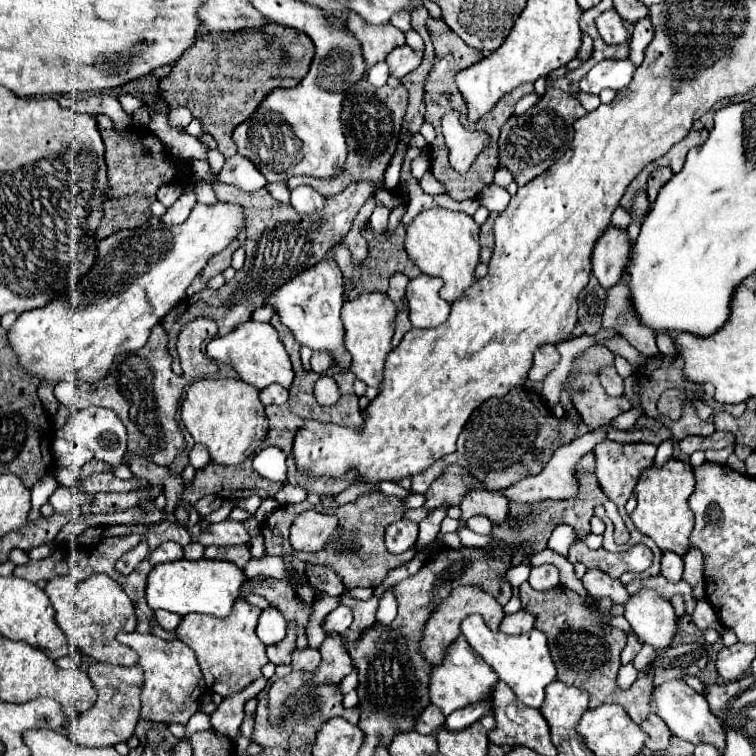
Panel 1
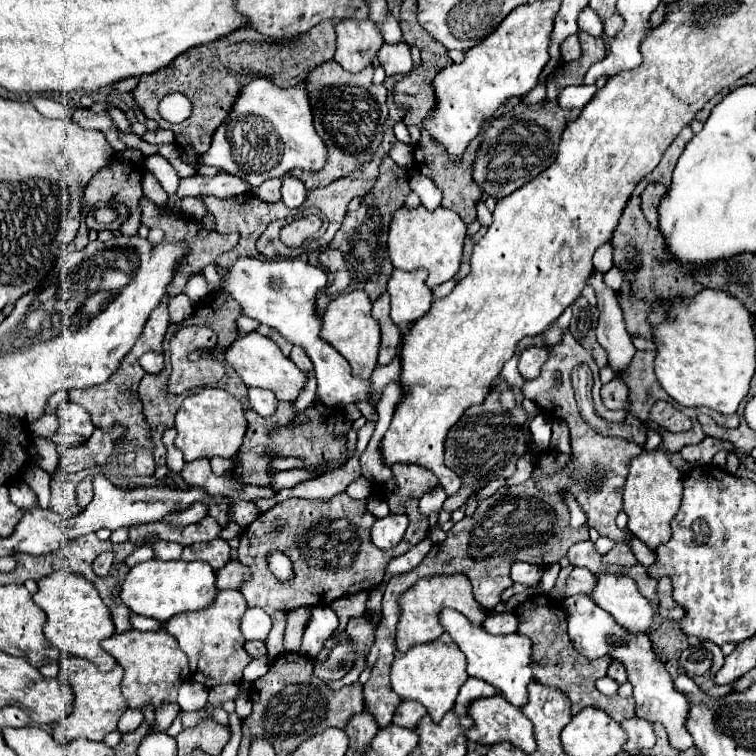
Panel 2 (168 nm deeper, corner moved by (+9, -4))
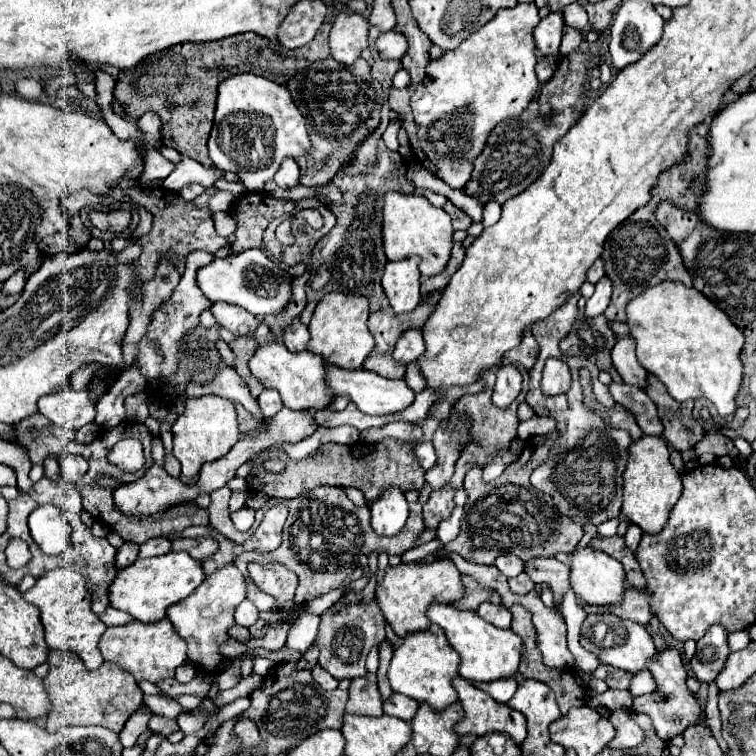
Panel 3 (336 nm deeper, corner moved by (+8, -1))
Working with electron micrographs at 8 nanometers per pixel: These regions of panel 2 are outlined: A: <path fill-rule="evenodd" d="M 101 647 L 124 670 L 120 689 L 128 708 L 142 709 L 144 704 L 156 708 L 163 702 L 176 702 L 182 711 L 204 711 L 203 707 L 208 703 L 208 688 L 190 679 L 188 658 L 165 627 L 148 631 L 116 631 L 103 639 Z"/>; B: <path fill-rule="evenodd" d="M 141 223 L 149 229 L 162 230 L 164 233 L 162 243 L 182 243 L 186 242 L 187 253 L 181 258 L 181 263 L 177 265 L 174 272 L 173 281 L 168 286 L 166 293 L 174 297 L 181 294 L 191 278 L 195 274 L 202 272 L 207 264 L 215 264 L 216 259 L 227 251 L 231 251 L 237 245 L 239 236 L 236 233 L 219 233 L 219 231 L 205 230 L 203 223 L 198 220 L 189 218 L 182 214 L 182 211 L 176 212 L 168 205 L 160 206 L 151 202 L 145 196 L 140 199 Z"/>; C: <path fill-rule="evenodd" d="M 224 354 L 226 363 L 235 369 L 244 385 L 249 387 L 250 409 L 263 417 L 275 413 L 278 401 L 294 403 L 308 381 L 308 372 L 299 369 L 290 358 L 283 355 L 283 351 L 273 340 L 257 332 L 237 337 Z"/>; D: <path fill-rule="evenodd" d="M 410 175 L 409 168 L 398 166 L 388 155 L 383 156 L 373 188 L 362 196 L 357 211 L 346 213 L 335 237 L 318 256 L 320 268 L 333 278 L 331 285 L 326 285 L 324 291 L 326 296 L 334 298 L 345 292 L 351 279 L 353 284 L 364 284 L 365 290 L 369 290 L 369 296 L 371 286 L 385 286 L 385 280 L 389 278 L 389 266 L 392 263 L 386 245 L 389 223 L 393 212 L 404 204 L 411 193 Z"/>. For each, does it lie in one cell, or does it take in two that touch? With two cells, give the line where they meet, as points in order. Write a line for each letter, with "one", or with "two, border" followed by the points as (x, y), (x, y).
A: two, border (190, 679), (183, 681), (177, 687), (177, 702)
B: one
C: two, border (249, 387), (269, 389), (278, 400)
D: two, border (327, 248), (335, 248), (342, 253), (344, 264), (352, 278)

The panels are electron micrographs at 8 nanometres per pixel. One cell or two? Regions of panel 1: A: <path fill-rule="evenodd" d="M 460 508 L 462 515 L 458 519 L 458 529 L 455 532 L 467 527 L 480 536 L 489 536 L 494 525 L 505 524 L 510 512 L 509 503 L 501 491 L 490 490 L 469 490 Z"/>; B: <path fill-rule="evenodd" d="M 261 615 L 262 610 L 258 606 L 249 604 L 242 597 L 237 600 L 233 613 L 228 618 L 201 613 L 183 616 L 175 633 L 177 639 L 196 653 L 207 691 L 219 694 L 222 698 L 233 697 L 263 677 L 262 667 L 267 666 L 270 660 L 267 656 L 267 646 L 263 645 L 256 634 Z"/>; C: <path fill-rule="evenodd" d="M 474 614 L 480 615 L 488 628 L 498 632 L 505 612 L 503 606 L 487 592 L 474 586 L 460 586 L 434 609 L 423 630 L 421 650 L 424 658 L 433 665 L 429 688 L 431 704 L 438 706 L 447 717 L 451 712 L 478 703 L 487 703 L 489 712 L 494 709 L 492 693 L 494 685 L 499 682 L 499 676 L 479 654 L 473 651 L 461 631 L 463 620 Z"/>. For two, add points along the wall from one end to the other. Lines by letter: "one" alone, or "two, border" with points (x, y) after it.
A: two, border (494, 524), (485, 515), (473, 515), (466, 521), (466, 526)
B: one
C: two, border (461, 635), (445, 651), (443, 659), (433, 665)

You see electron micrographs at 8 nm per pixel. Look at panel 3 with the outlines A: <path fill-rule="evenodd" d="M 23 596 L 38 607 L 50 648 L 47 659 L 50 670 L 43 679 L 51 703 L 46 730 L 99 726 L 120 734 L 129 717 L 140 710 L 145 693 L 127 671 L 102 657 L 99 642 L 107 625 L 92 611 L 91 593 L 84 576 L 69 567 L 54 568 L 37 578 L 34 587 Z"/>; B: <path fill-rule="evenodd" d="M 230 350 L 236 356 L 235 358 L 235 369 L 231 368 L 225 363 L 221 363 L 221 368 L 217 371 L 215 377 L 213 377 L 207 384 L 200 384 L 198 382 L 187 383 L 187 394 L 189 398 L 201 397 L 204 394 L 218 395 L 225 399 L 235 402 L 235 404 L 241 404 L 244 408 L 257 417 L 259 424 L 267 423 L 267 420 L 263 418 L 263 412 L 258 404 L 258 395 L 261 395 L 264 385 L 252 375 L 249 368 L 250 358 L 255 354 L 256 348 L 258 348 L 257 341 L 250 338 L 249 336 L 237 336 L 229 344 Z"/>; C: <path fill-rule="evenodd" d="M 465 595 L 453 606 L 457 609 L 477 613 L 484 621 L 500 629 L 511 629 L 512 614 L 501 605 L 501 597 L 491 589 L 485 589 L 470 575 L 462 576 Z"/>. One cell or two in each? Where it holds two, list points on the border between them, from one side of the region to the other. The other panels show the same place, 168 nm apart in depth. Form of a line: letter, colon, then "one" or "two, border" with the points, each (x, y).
A: two, border (50, 650), (72, 650), (90, 669), (98, 668), (104, 660)
B: two, border (235, 369), (248, 387), (249, 392), (256, 398)
C: two, border (500, 604), (485, 601), (475, 611)

